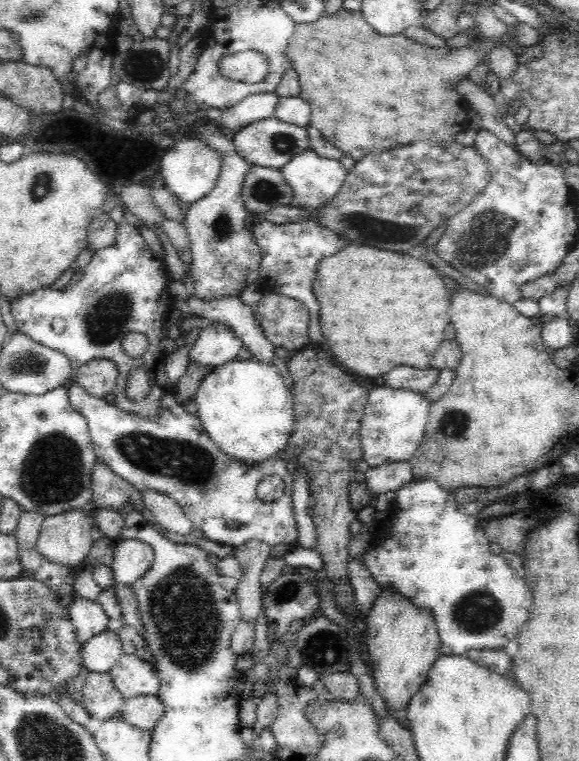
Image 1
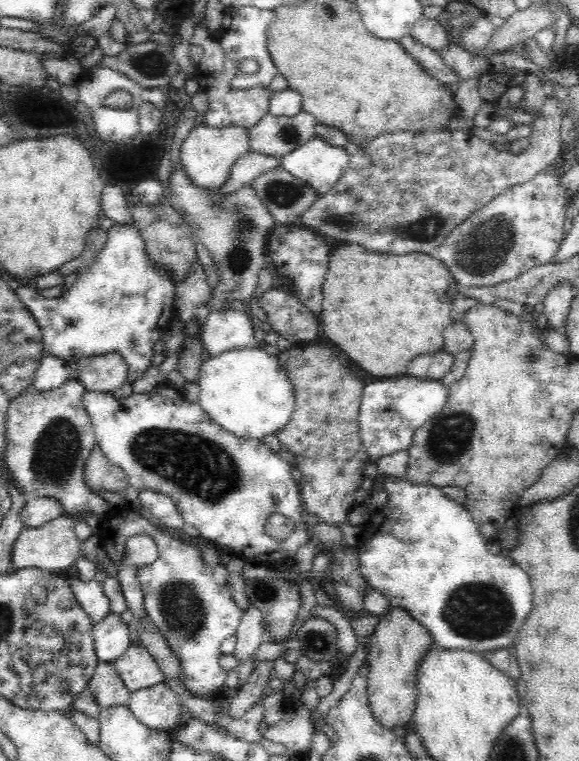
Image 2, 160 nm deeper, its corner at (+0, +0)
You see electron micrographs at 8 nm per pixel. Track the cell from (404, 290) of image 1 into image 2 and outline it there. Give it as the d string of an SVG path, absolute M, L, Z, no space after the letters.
M347 244L330 256L330 268L322 286L322 328L336 346L372 376L405 376L408 365L420 354L439 352L444 346L444 328L450 325L454 301L459 297L457 283L436 255L423 253L394 256L367 252L362 246Z

